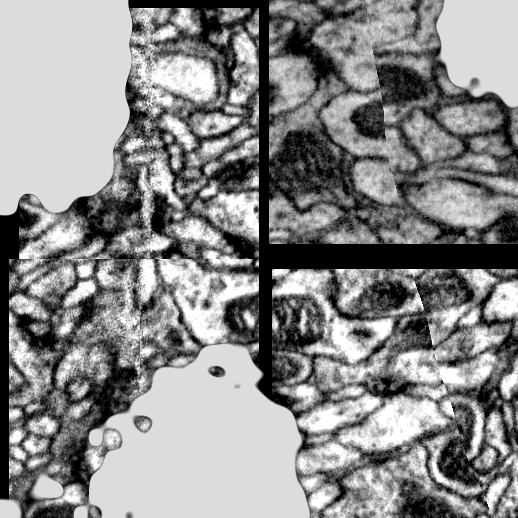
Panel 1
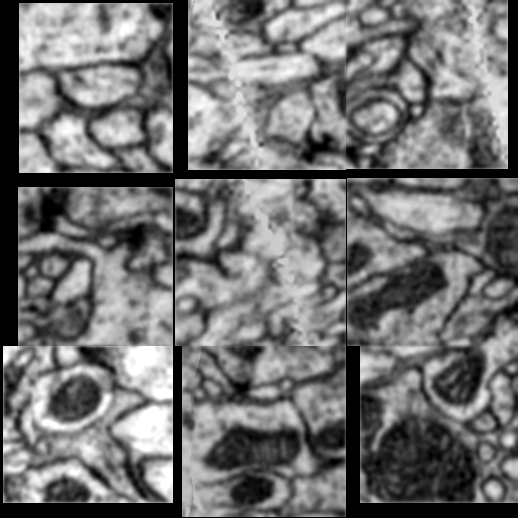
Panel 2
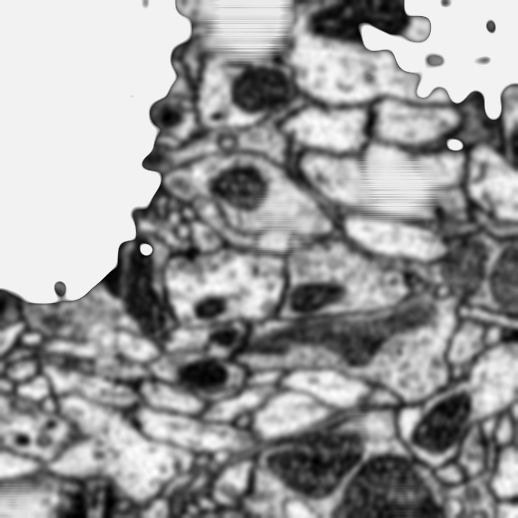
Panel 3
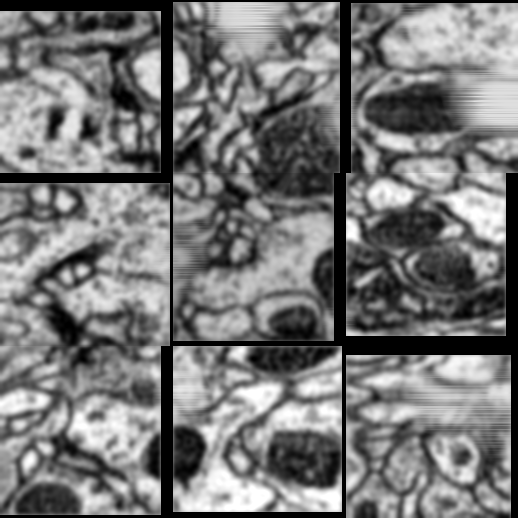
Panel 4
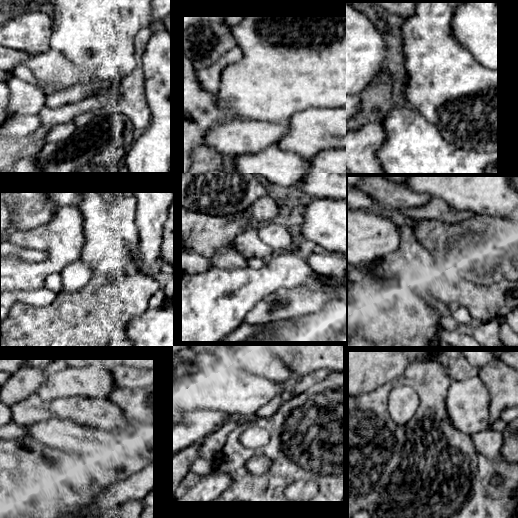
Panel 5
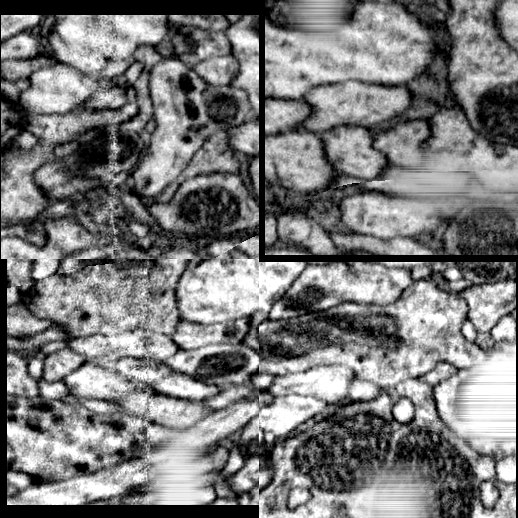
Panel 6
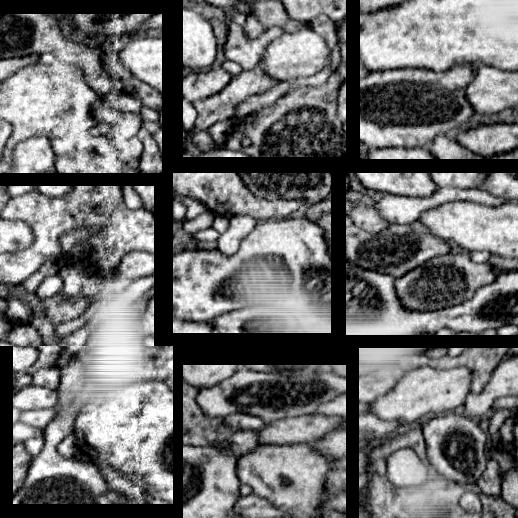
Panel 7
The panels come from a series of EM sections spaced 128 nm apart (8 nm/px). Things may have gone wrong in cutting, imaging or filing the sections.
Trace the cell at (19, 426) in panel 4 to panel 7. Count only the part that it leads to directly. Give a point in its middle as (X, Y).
(39, 419)

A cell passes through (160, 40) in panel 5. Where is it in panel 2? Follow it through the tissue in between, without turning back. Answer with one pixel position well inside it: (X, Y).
(65, 401)

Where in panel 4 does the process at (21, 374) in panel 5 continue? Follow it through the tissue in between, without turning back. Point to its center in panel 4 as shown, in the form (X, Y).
(15, 402)

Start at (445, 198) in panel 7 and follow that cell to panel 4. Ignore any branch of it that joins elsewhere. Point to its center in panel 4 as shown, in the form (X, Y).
(387, 193)

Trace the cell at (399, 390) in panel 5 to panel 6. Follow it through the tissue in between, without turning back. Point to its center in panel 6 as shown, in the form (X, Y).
(403, 411)

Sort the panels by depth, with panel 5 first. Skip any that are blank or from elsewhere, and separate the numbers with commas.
5, 6, 3, 2, 1, 7, 4

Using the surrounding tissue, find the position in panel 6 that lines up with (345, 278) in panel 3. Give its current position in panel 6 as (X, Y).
(358, 269)

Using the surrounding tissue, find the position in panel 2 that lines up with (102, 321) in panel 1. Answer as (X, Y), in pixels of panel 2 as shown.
(427, 150)

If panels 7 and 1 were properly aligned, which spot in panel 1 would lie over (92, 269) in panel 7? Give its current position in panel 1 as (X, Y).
(124, 273)

